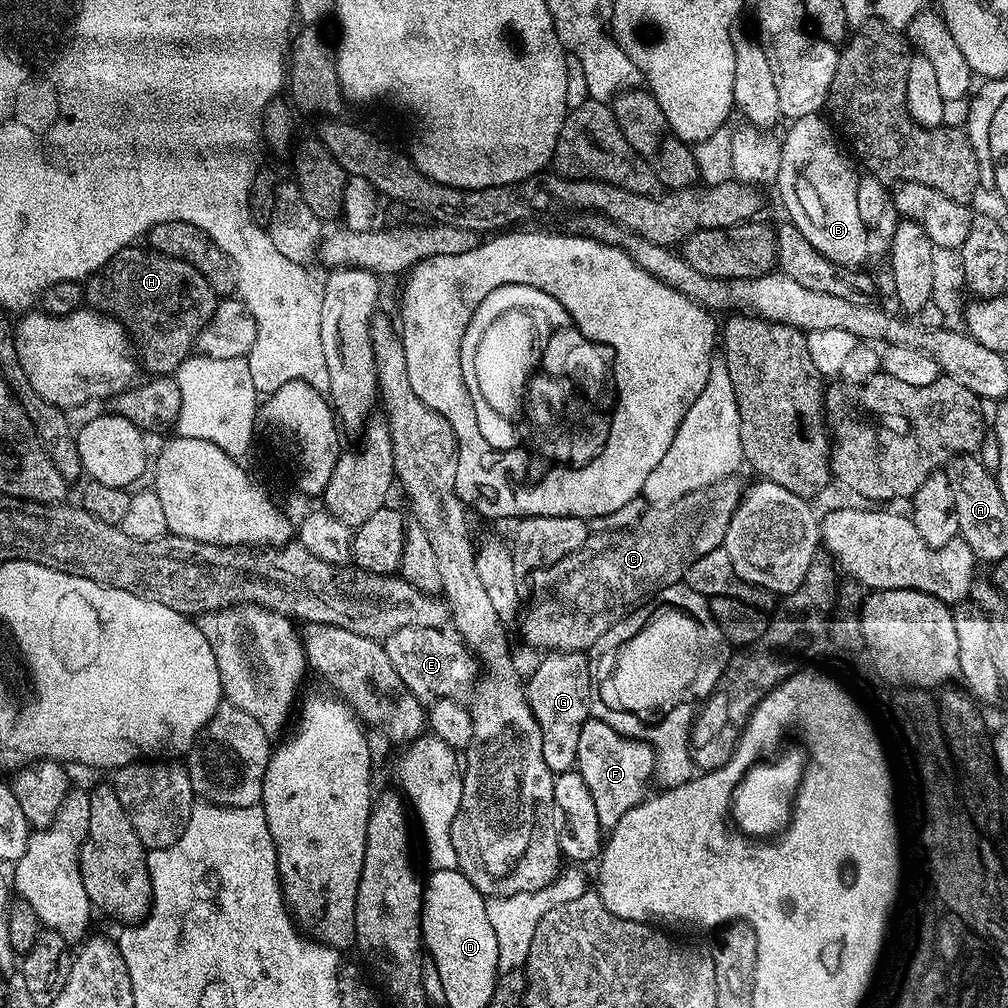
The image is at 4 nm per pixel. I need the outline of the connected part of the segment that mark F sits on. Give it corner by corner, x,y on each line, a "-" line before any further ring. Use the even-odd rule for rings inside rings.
595,718
585,721
578,734
574,768
579,772
582,782
586,782
586,790
590,790
601,829
611,830
622,814
626,814
626,810
638,806
645,799
649,791
648,780
650,784
654,776
654,767
655,757
646,741
632,740
618,734
618,730

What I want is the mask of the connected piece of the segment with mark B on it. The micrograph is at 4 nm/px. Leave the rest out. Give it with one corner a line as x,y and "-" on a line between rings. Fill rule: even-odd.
806,114
787,125
788,134
784,134
781,141
782,163
774,184
780,187
780,200
788,211
787,219
814,246
814,250
842,268
856,270
868,256
870,232
869,225
858,212
862,180
856,177
857,165
853,157
840,149
841,141
833,125
822,117

